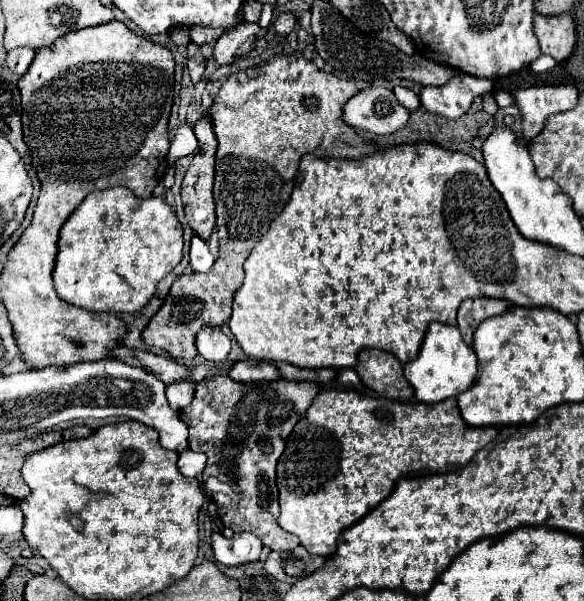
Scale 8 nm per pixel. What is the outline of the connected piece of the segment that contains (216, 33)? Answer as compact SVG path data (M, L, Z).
M191 26L189 32L191 32L191 40L195 44L203 46L207 42L215 42L225 30L223 28L209 28L209 26Z

